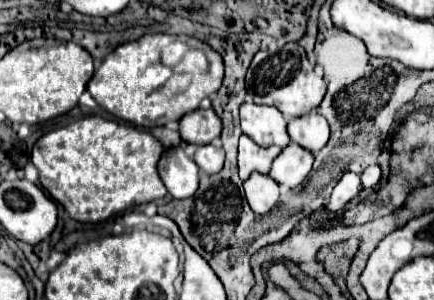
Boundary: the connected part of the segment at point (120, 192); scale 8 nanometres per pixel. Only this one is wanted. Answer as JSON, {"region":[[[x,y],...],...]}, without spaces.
{"region":[[[89,115],[45,133],[29,158],[39,171],[41,187],[63,205],[71,219],[97,223],[133,205],[167,195],[157,173],[157,157],[161,153],[163,145],[149,131]]]}

